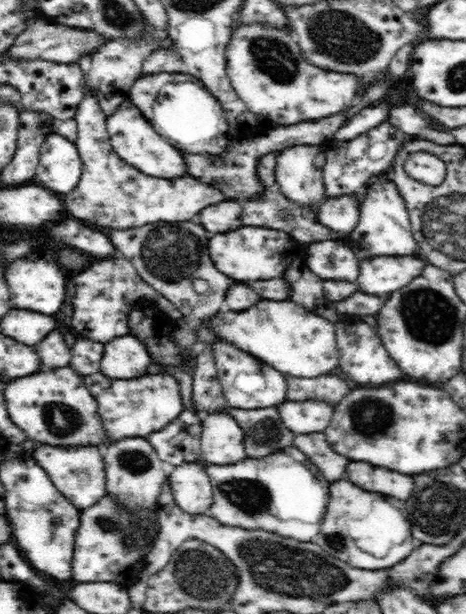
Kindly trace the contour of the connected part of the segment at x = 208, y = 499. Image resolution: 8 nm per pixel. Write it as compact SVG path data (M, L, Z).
M184 462L167 476L176 504L190 515L204 514L212 505L211 479L202 463Z

